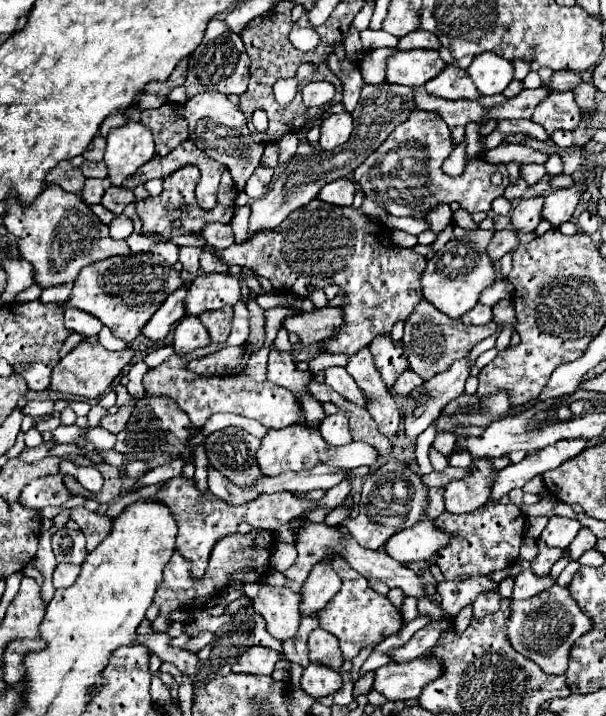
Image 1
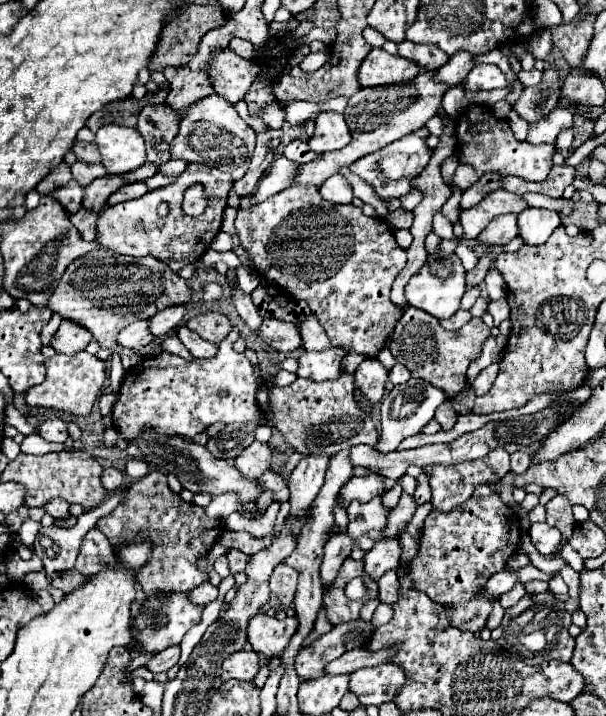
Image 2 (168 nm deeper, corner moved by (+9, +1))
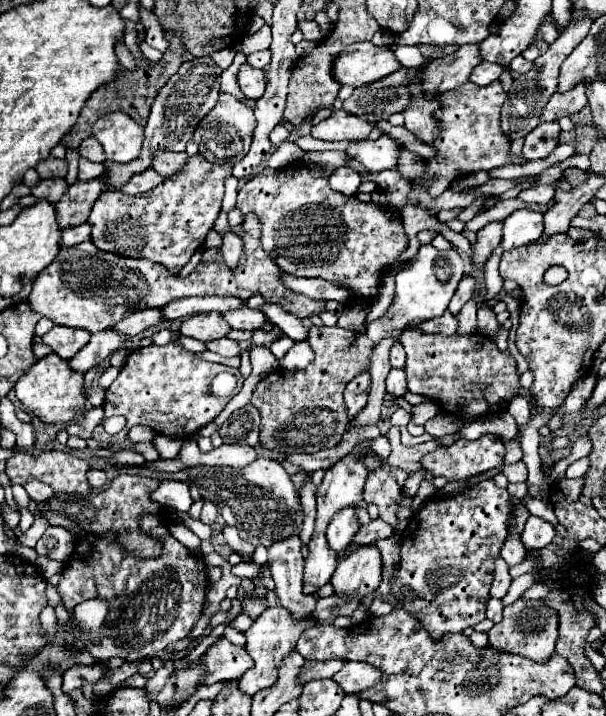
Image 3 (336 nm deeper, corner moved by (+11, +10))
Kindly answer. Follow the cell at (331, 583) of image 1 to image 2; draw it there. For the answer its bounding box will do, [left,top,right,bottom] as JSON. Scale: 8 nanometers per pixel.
[320,532,350,584]

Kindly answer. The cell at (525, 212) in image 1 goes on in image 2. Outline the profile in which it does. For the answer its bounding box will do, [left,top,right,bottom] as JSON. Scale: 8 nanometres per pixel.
[478,214,518,246]

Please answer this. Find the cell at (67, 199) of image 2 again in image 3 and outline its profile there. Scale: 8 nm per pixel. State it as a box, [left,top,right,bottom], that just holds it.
[32,179,68,203]

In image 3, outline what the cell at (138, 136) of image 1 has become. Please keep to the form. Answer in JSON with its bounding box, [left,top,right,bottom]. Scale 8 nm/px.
[94,111,144,163]

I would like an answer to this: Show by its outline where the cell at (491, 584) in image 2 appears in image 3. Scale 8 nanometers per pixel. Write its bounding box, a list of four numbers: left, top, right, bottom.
[504,533,526,567]

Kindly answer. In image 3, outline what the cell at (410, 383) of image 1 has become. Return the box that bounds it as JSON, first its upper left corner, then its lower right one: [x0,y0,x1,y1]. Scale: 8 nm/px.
[390,341,406,369]

